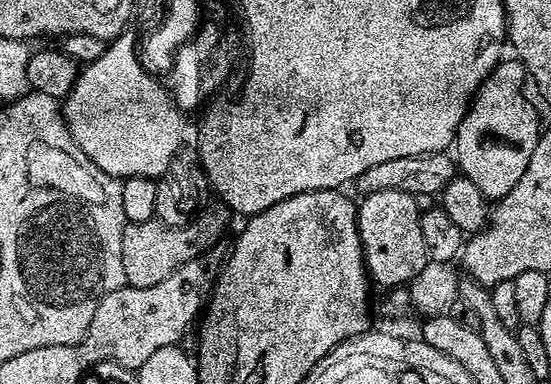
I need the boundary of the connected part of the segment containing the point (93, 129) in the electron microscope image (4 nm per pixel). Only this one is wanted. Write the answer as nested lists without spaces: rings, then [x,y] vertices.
[[[116,40],[109,44],[100,59],[85,64],[79,70],[76,82],[67,97],[63,98],[62,110],[64,121],[69,127],[73,141],[111,177],[144,176],[153,179],[160,177],[169,161],[181,152],[180,136],[182,130],[178,119],[166,105],[144,101],[142,77],[136,77],[136,61],[130,59],[130,45],[120,45]]]

